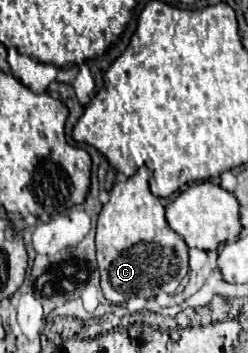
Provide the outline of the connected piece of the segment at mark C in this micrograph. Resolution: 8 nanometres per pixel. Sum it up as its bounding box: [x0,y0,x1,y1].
[96,166,188,305]

